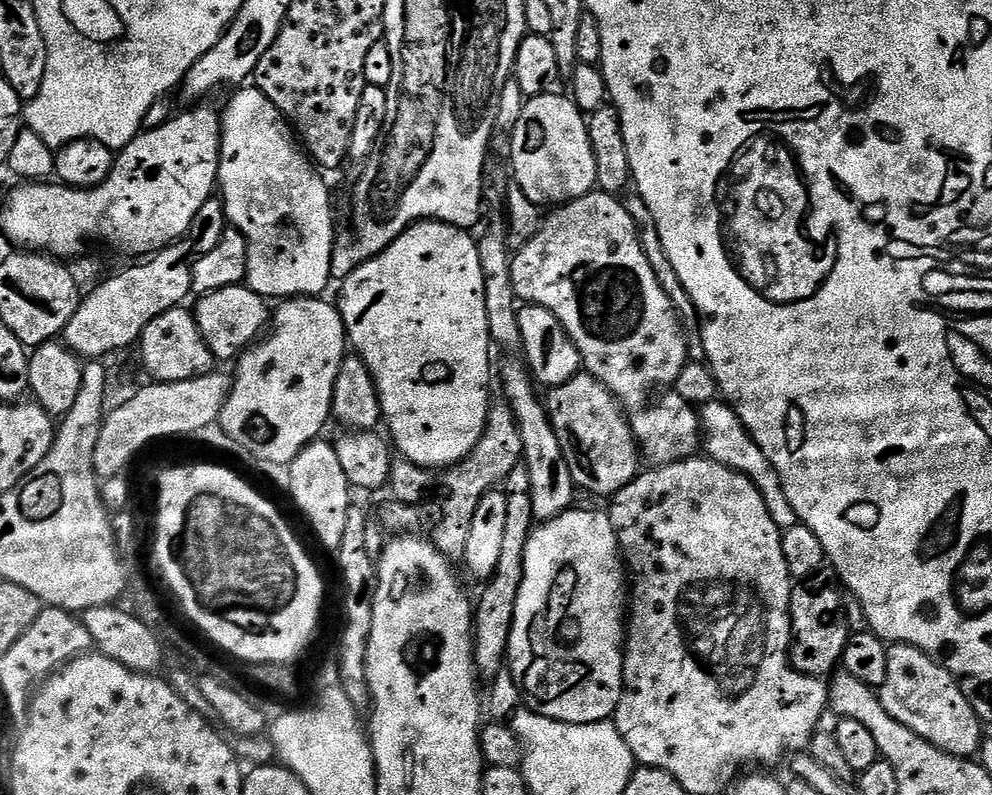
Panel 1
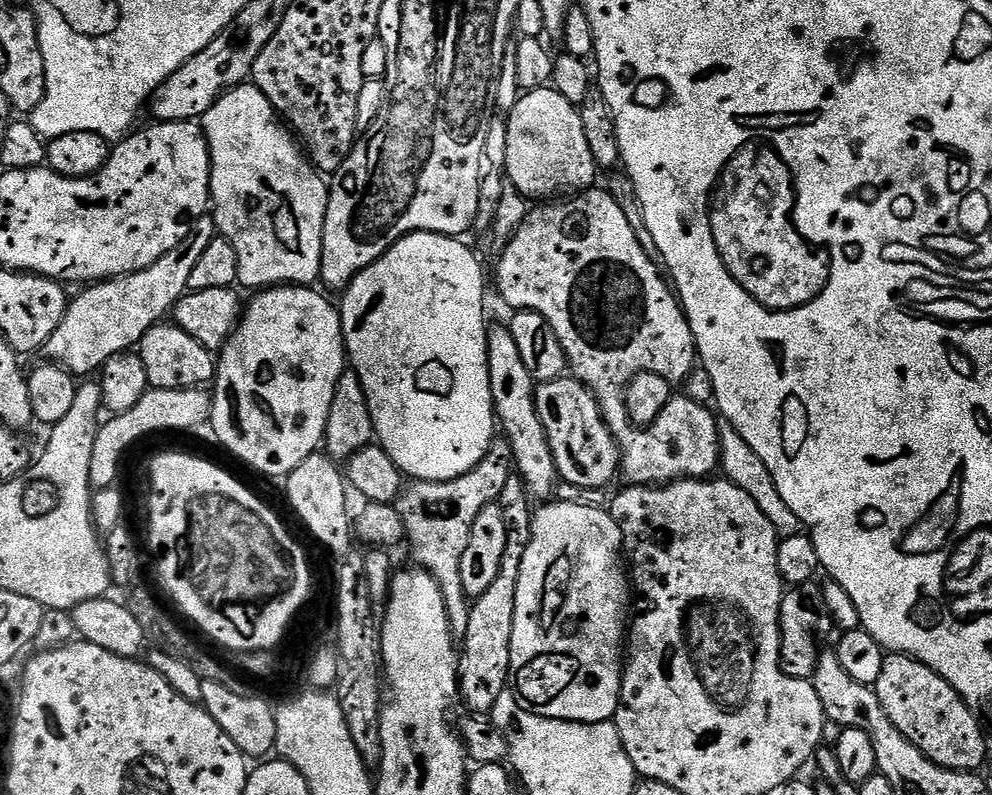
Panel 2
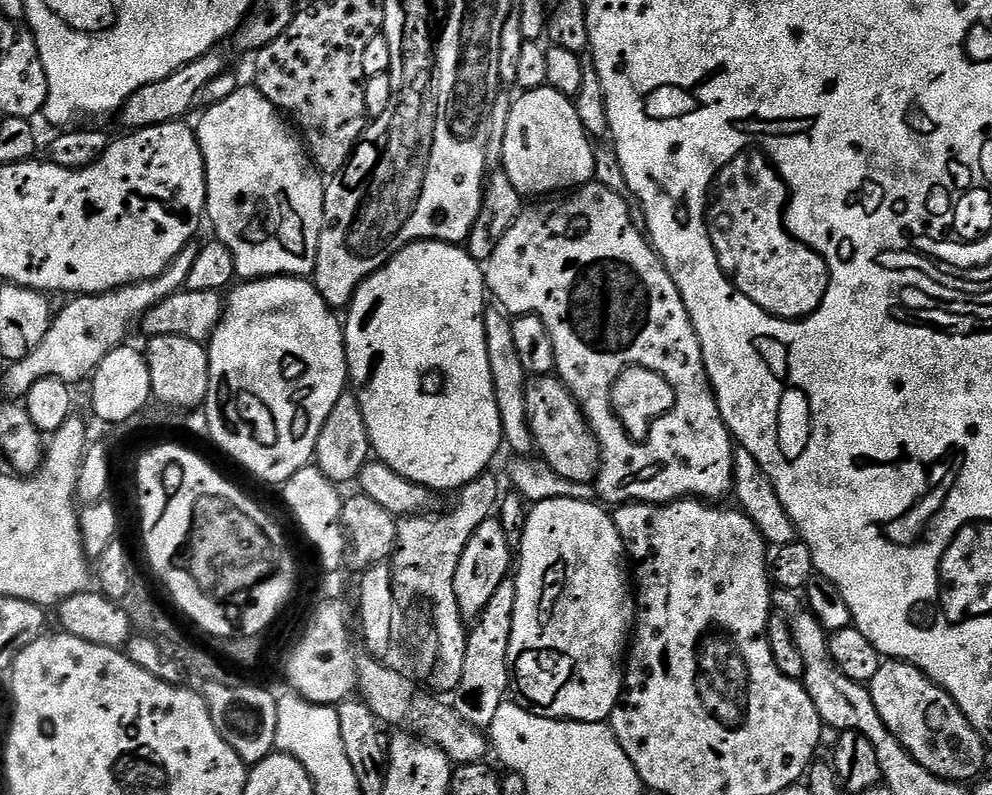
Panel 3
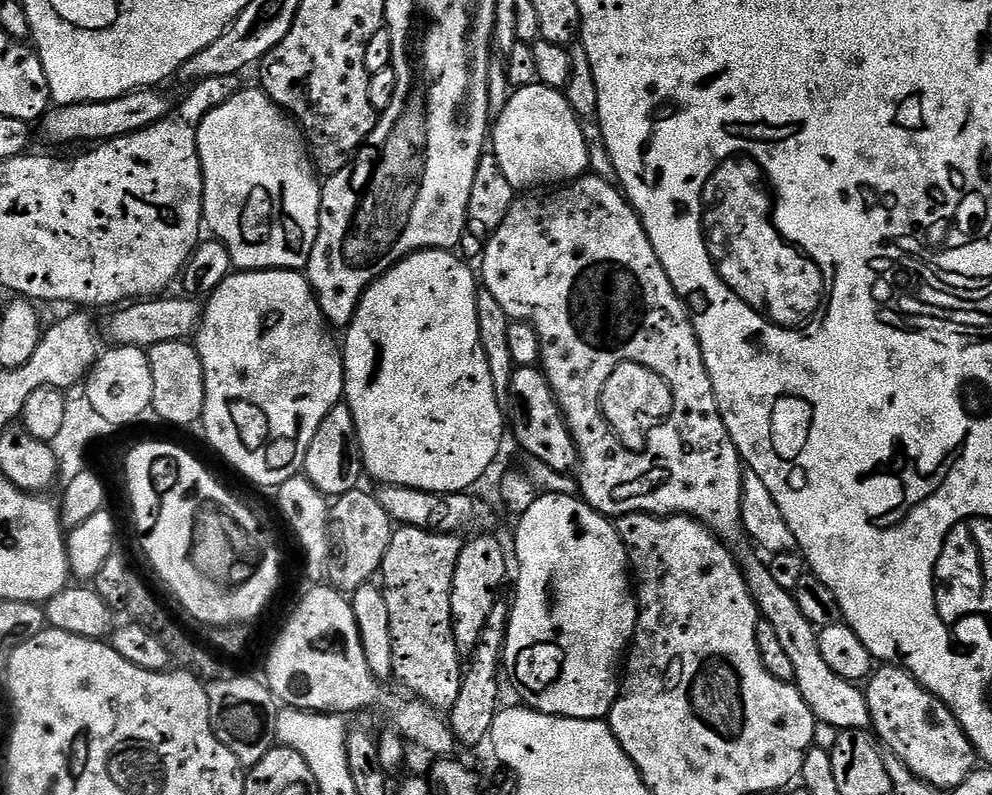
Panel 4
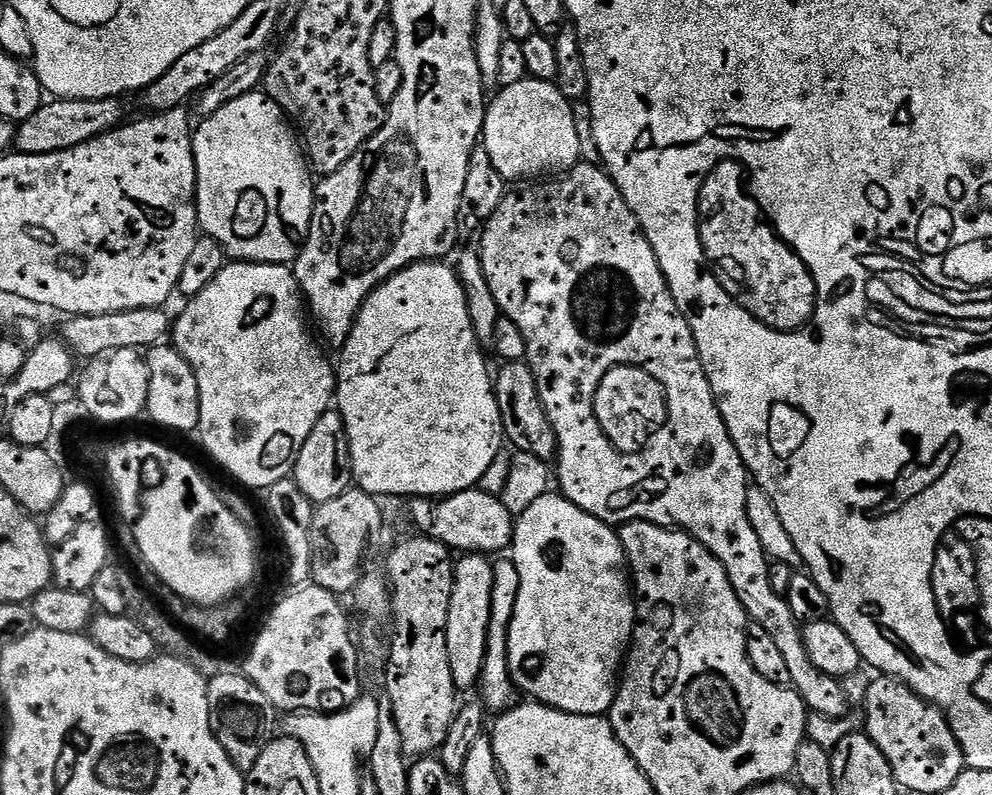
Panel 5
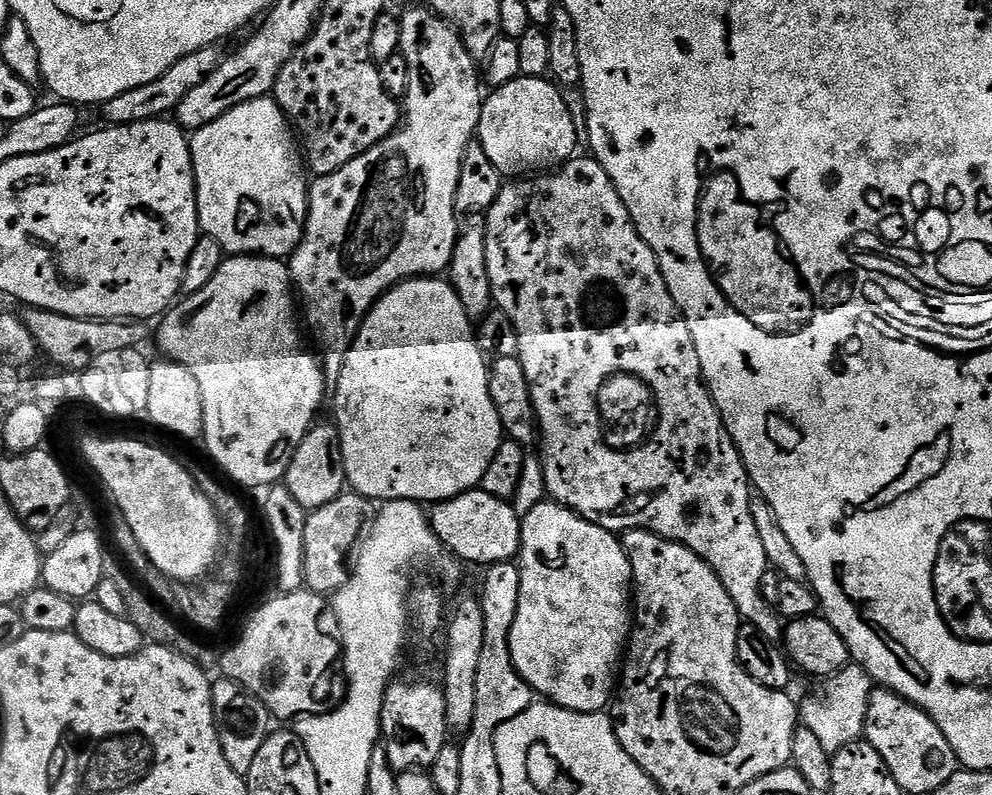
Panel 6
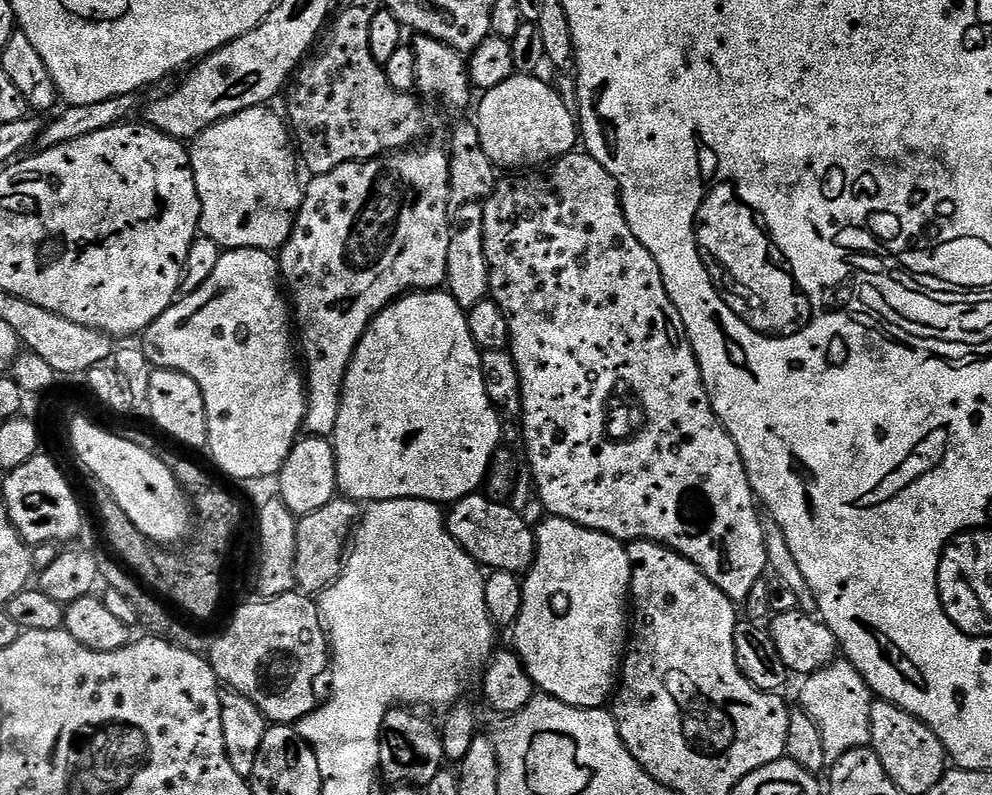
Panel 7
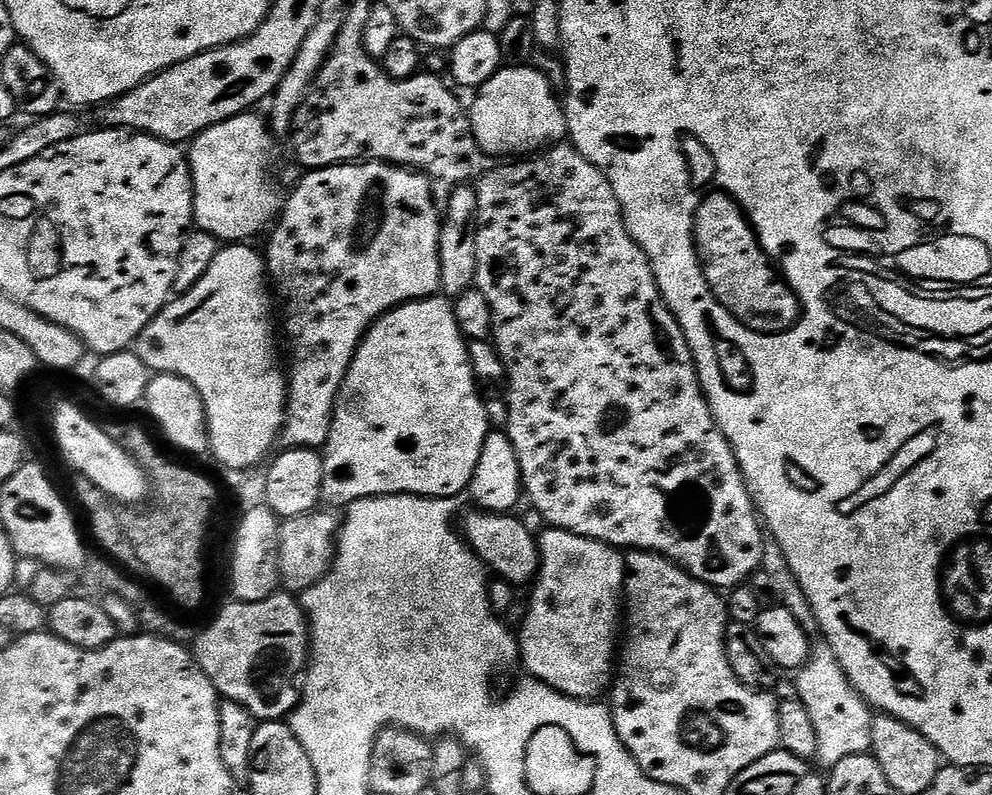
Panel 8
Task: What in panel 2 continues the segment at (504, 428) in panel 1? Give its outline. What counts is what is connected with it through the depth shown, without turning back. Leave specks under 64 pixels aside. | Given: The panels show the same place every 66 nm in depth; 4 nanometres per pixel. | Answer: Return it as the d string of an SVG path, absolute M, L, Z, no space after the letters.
M500 438L493 443L486 458L474 466L474 470L446 482L418 480L409 483L409 488L407 485L401 491L394 505L404 520L406 544L412 547L412 556L416 559L413 561L425 568L442 590L453 637L463 638L466 634L470 597L462 586L462 554L466 554L470 530L474 530L474 518L478 518L488 504L499 501L506 482L513 474L512 447L507 440Z

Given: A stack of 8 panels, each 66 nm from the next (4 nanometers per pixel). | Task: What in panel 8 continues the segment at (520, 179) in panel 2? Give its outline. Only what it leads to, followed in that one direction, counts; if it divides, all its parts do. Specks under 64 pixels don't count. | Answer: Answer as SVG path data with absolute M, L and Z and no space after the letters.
M501 66L494 78L487 80L473 96L476 97L472 104L470 100L470 115L474 138L489 157L524 158L529 154L539 153L545 146L561 143L568 135L568 117L564 114L561 97L534 66Z

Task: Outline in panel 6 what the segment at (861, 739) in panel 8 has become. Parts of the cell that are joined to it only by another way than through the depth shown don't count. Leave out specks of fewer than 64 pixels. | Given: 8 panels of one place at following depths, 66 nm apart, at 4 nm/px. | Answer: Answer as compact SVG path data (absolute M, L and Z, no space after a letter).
M849 663L847 668L827 677L824 693L821 696L808 696L798 708L798 716L803 727L808 728L822 741L822 746L829 754L842 750L850 742L861 739L866 726L866 710L870 706L870 698L874 681L872 676L859 664Z

